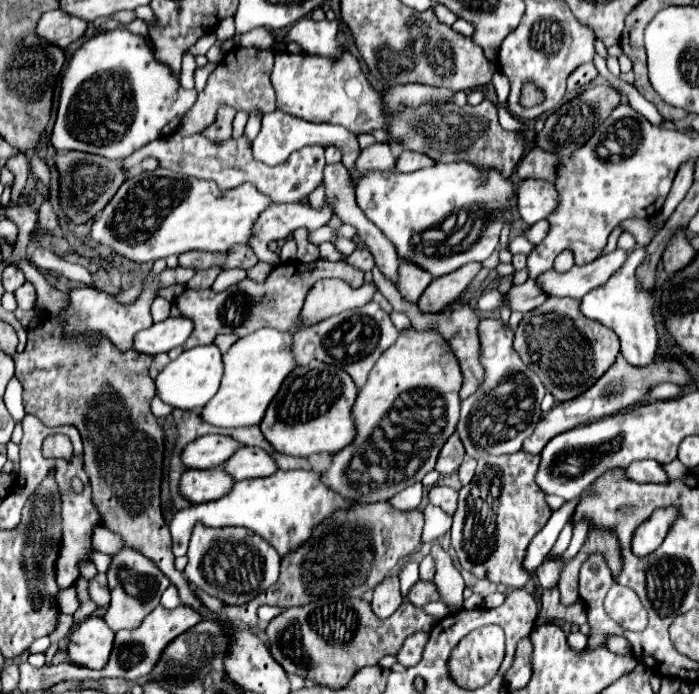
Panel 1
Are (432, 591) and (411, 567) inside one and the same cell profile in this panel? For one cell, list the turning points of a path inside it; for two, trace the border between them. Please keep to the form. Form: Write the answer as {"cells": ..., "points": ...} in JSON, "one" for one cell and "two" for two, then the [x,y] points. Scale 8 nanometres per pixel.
{"cells":"two","points":[[405,597],[407,596],[408,590],[410,590],[410,588],[419,579]]}

